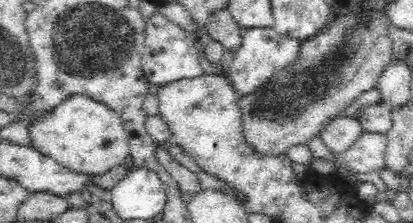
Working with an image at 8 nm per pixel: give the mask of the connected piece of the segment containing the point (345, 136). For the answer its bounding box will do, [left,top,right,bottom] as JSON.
[320,117,364,156]

